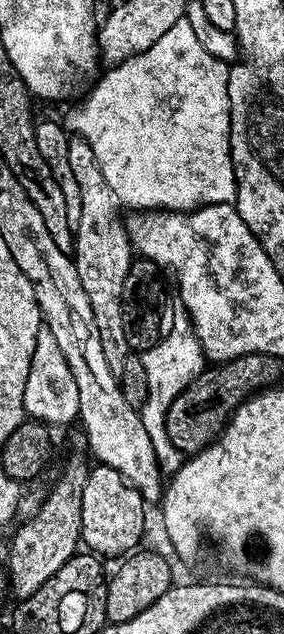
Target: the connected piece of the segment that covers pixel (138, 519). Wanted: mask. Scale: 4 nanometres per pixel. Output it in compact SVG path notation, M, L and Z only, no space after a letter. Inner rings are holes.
M94 465L90 467L88 481L84 481L84 493L80 497L80 525L82 543L99 556L125 556L139 546L146 531L147 504L142 494L116 469Z

